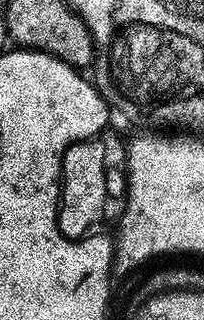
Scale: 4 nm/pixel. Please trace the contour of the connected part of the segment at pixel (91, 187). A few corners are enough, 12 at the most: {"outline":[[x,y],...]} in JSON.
{"outline":[[103,143],[65,152],[57,226],[90,236],[109,201]]}

